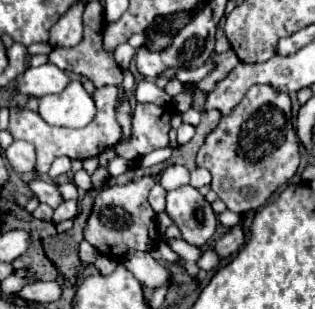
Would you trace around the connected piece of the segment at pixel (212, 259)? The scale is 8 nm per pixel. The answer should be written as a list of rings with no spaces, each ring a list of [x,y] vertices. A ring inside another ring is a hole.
[[[214,249],[204,251],[204,253],[200,255],[200,259],[198,259],[198,267],[204,269],[204,271],[210,271],[210,269],[214,269],[214,267],[218,267],[218,265],[220,265],[220,257],[218,257],[218,253],[216,253]]]

